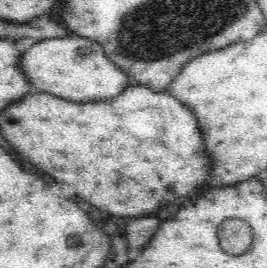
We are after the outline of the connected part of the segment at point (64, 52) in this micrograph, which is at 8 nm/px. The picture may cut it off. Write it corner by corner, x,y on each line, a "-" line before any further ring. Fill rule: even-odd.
81,36
39,41
23,53
21,69
39,93
51,93
79,103
107,101
132,84
130,77
107,58
99,42

